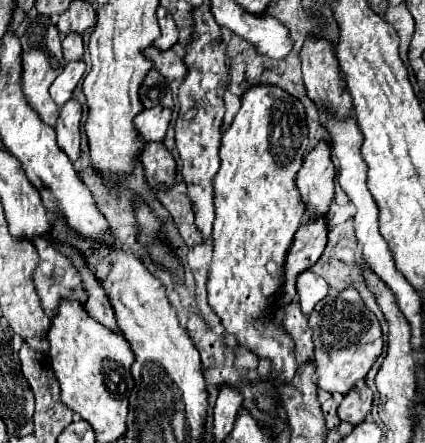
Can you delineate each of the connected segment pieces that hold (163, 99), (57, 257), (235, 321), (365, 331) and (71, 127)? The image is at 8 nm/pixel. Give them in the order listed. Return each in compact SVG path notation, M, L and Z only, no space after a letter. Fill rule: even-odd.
M151 68L151 72L147 72L147 76L143 78L143 84L139 88L139 98L145 108L153 108L153 106L173 108L169 80L163 78L155 68Z
M43 236L33 240L33 246L39 254L39 264L33 272L33 282L41 298L43 310L53 316L59 300L79 300L85 302L87 294L81 288L79 274L71 260L59 254Z
M255 84L255 88L249 88L243 96L241 96L241 108L237 112L237 116L233 118L233 122L229 124L229 128L223 132L221 138L221 148L219 148L219 156L221 156L221 168L213 180L213 188L215 188L215 222L213 222L213 264L211 264L211 272L209 272L209 282L207 282L207 292L209 292L209 304L215 310L215 314L221 318L223 326L225 326L225 334L235 334L237 342L241 346L251 348L259 358L269 358L271 360L271 372L269 376L275 380L285 380L289 382L297 370L297 362L293 356L293 342L289 338L289 334L283 328L275 328L273 324L269 324L267 320L267 308L271 306L273 296L279 292L281 288L281 274L283 274L283 262L285 262L285 254L287 248L293 242L293 234L299 228L299 220L303 216L303 204L299 202L299 192L295 188L295 174L303 164L303 156L307 152L307 122L305 122L305 108L299 100L295 100L295 96L287 96L287 92L283 92L283 88L275 88L271 84ZM273 260L277 264L277 274L271 274L267 270L267 262Z
M311 270L301 272L297 278L297 294L299 294L301 312L305 316L311 314L309 326L313 330L315 368L317 368L315 384L317 388L331 394L347 394L359 380L367 376L373 362L379 358L383 348L381 326L375 314L363 304L355 288L345 288L343 292L329 290L331 294L327 294L327 290L329 290L327 282L321 276L315 276Z
M71 98L65 106L61 106L59 120L57 120L57 126L55 126L57 144L71 160L75 160L79 156L81 116L83 116L81 102L77 98Z

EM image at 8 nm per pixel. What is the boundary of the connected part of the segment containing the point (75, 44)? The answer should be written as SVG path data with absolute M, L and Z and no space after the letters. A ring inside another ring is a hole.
M71 32L63 38L63 56L65 56L65 60L81 60L83 58L81 34Z

